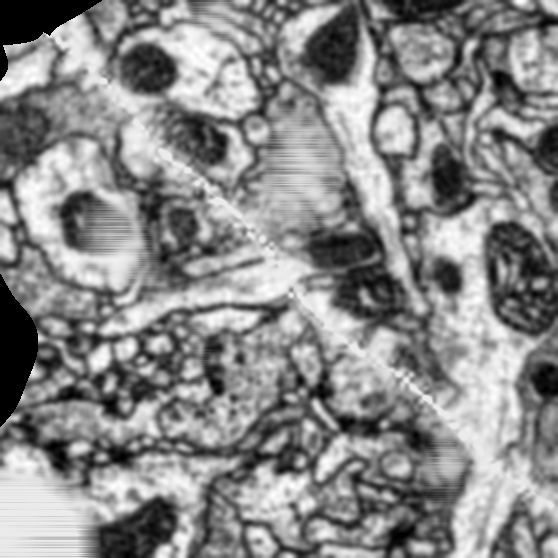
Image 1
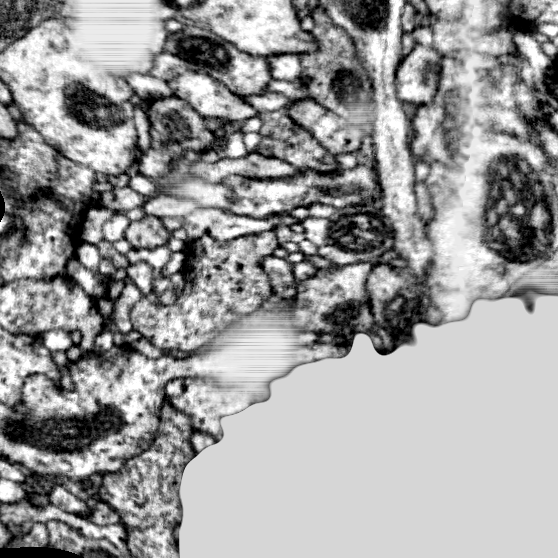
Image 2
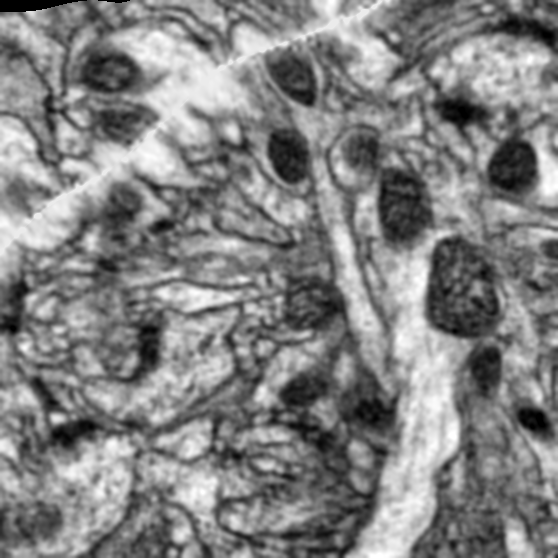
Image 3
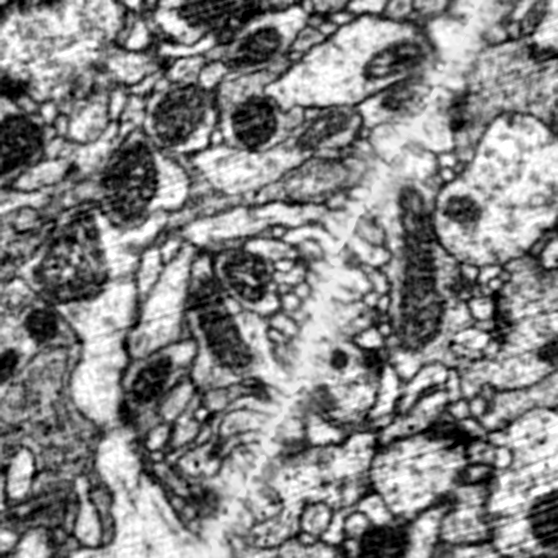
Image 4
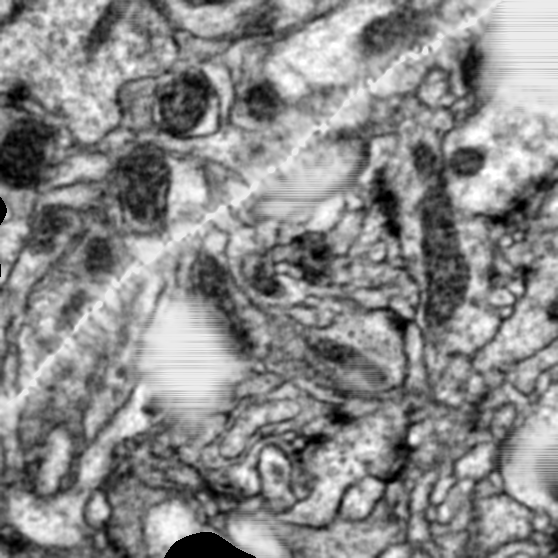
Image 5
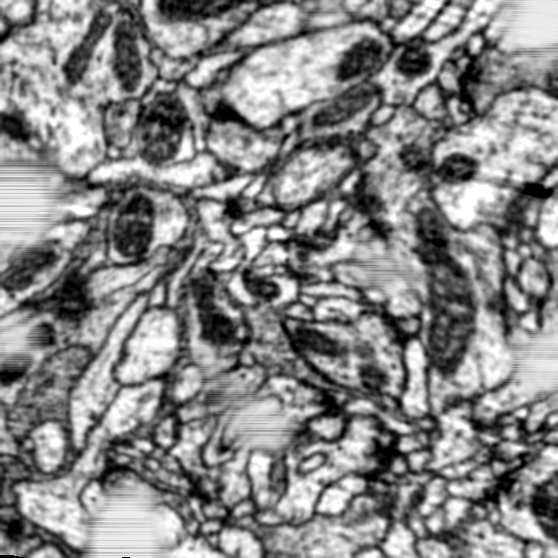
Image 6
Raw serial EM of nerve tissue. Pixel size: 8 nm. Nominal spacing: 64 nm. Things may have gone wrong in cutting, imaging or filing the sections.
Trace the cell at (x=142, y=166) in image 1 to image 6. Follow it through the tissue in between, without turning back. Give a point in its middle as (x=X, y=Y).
(x=429, y=104)

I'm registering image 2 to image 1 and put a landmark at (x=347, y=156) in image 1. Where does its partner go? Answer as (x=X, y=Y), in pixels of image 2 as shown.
(x=369, y=97)

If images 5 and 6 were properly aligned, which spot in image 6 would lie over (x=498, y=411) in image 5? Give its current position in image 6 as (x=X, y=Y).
(x=501, y=446)

